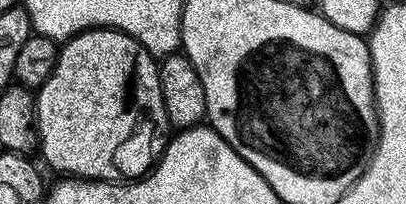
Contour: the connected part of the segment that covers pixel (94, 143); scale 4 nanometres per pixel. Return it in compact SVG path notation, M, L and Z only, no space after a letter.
M93 27L90 31L81 31L79 35L73 35L71 39L61 44L58 52L58 60L52 69L52 73L42 82L42 86L36 91L36 110L38 112L38 145L37 150L42 151L42 159L57 174L62 177L76 179L100 179L103 181L133 181L141 179L153 168L162 155L168 142L168 124L166 110L164 109L164 97L160 93L160 77L158 76L158 63L155 56L146 48L138 44L138 40L122 31L116 31L108 27Z

